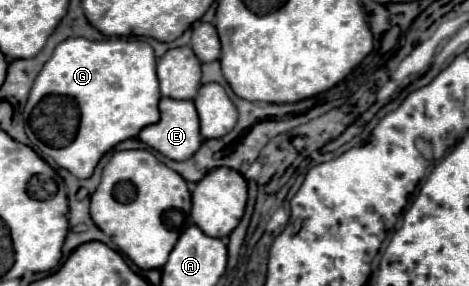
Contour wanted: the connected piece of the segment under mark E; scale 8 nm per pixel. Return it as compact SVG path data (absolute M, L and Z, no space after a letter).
M162 99L160 101L160 121L154 125L148 125L140 131L140 139L156 149L158 153L162 153L168 159L174 161L186 161L190 159L202 145L202 135L198 129L198 113L194 109L192 101L176 101L176 99Z

